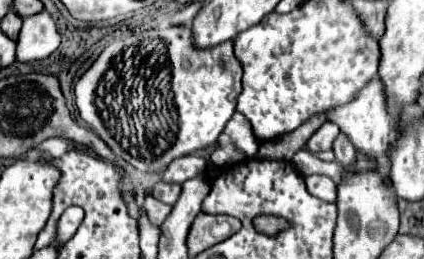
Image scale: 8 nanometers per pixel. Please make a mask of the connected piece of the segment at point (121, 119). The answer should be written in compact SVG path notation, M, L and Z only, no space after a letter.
M189 26L155 28L141 36L129 36L109 44L75 84L75 104L79 116L121 160L127 160L127 164L143 172L159 172L165 170L171 160L217 142L235 112L241 78L243 66L233 54L233 40L201 50L193 44Z

